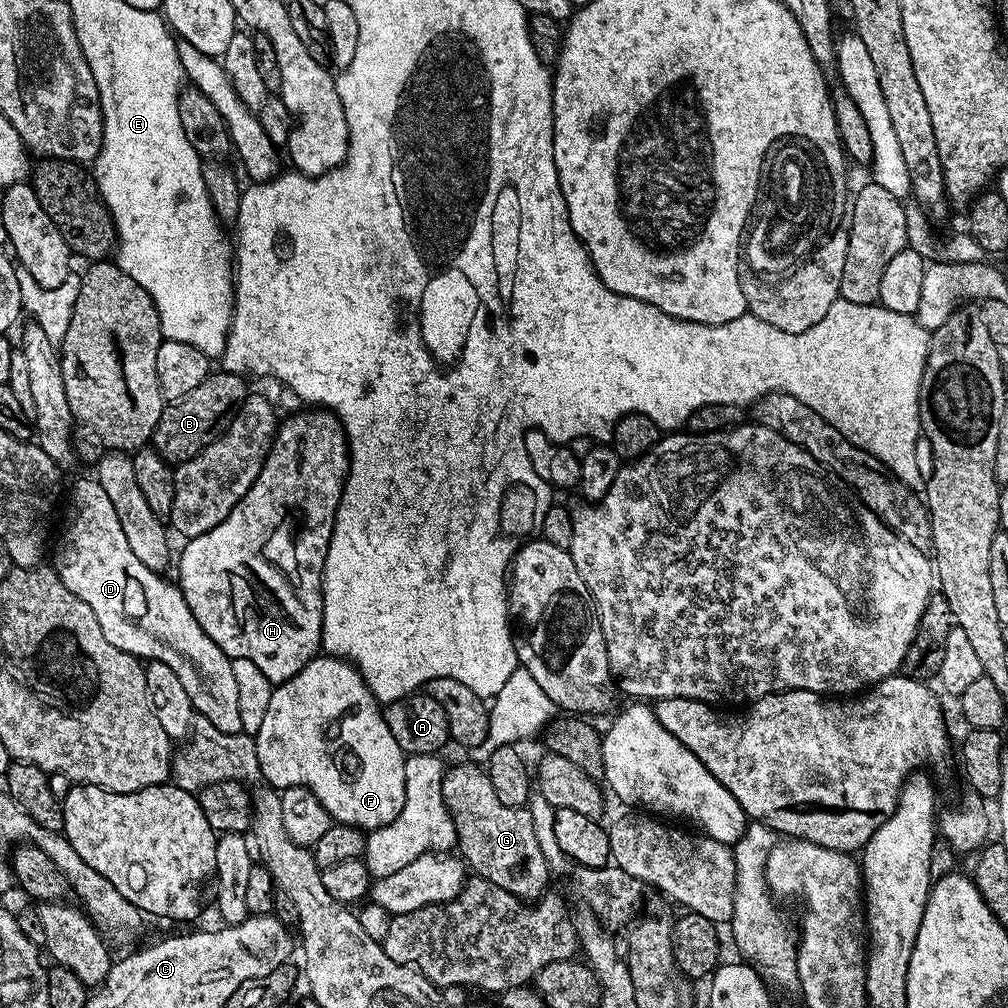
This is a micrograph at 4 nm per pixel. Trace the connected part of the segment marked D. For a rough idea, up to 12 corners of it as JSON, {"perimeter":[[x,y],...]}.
{"perimeter":[[95,477],[52,561],[106,639],[242,732],[232,660],[135,557]]}

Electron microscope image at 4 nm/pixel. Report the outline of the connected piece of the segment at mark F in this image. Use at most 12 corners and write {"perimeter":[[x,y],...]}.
{"perimeter":[[359,668],[275,685],[260,775],[335,823],[398,818],[406,753]]}

